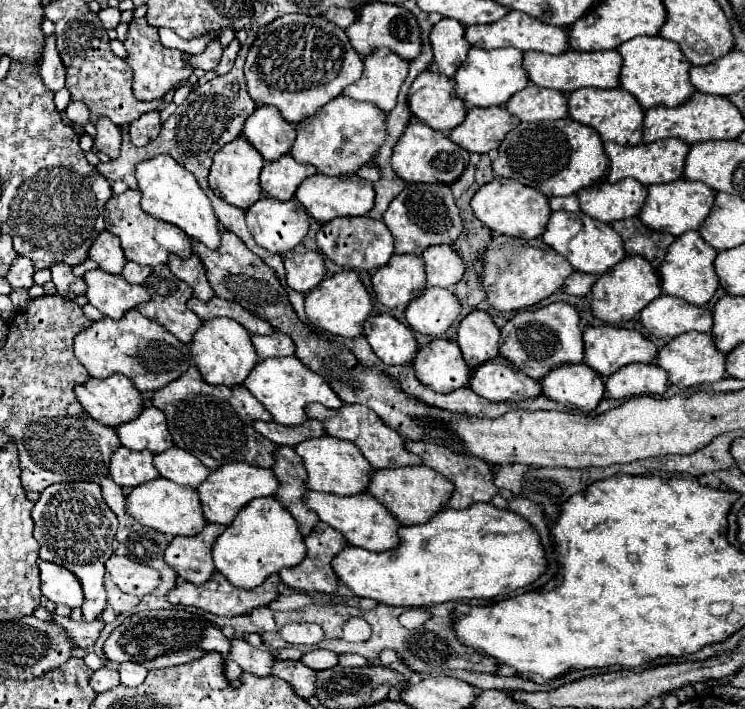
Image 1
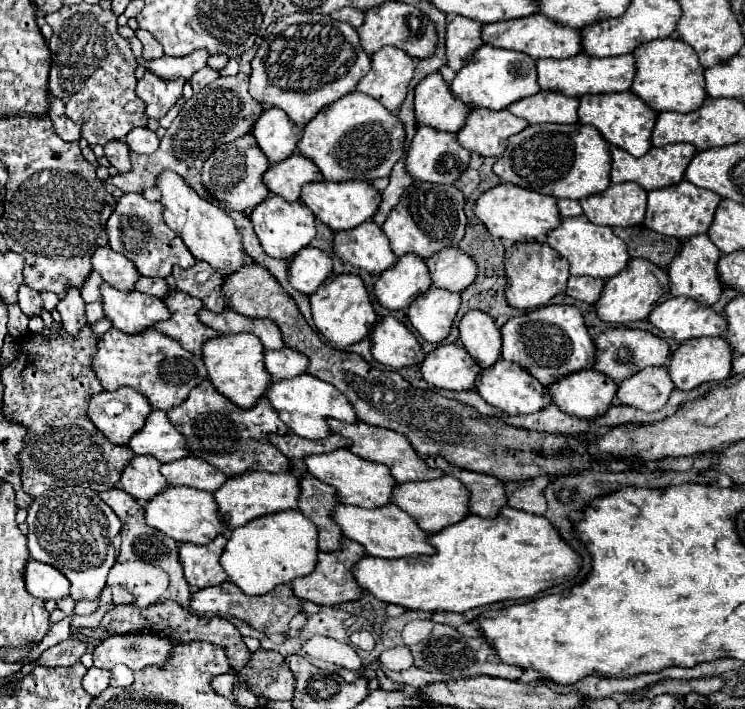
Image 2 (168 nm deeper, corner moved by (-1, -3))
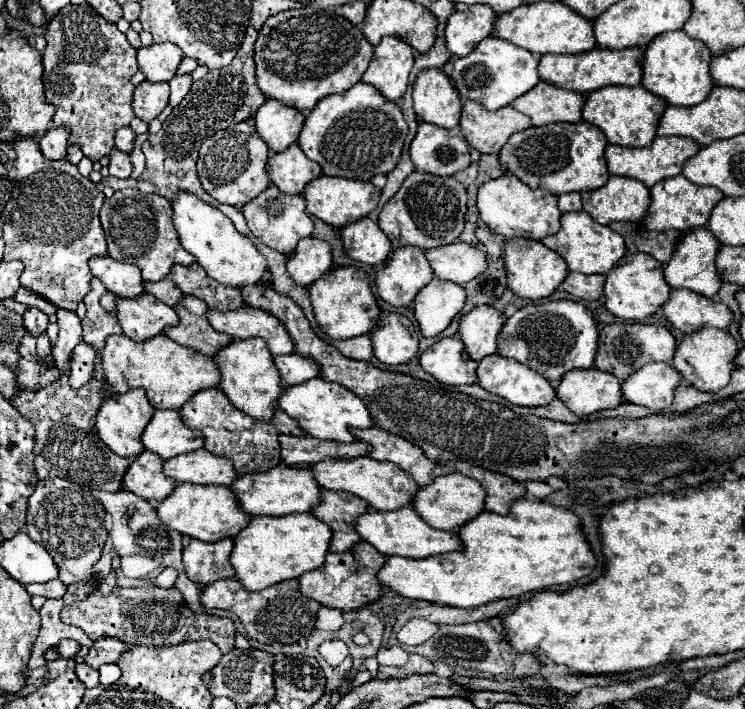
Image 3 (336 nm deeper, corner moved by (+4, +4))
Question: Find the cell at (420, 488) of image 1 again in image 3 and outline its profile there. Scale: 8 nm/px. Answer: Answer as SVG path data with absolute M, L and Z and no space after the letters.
M453 472L447 476L435 478L433 484L421 486L415 492L411 506L429 526L439 528L439 530L457 530L459 526L469 522L475 514L483 512L483 498L485 498L485 490L479 482L475 482L473 478L463 476L459 472Z

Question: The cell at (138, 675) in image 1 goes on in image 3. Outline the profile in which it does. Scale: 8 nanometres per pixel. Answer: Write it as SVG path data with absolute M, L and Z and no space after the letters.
M103 664L103 666L99 668L99 674L101 674L99 682L101 682L103 686L109 686L109 684L115 684L115 682L121 678L121 668L119 668L117 664Z

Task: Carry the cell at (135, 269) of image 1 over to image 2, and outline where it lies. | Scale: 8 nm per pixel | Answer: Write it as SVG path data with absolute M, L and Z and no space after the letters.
M140 277L140 281L136 283L136 291L162 299L162 297L170 291L170 287L168 287L166 279L150 279L150 277Z

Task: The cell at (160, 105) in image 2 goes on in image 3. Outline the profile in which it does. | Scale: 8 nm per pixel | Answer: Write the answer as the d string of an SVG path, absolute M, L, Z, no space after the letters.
M143 80L133 94L133 110L135 116L151 122L161 114L161 110L169 102L169 82L147 82Z

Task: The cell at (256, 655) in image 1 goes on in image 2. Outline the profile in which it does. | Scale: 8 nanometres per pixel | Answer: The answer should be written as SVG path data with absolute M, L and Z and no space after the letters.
M162 601L162 603L154 603L148 607L136 607L136 605L116 605L112 607L100 621L100 625L96 629L90 627L80 627L78 631L84 633L86 637L94 637L94 639L104 639L106 635L128 635L132 631L154 631L156 635L168 635L168 639L180 639L180 643L190 643L190 641L208 641L214 645L220 645L226 651L226 657L230 661L232 669L242 669L248 661L250 661L250 651L242 641L242 635L238 633L238 629L222 619L222 617L198 617L192 615L190 611L186 611L184 607L180 607L178 603L172 601Z

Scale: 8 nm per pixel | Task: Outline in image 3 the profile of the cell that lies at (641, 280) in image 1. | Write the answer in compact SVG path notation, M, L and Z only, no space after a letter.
M633 254L633 258L623 260L607 274L605 282L605 306L621 320L643 320L657 312L657 308L669 296L669 284L663 276L663 266L649 254Z

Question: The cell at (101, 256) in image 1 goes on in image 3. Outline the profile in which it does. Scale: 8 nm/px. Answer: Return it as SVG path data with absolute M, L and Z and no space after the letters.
M93 256L89 260L89 268L91 274L97 276L107 290L117 296L135 298L143 292L143 278L135 264L127 264L111 256Z

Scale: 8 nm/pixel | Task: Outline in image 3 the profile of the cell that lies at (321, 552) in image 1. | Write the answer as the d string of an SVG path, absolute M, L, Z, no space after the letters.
M365 540L357 542L353 546L353 552L359 554L359 564L357 568L339 584L339 586L333 586L331 582L331 576L325 572L325 566L317 568L317 570L311 570L307 574L303 574L299 578L299 592L303 592L303 596L311 598L311 600L317 600L321 602L323 606L331 606L331 608L337 608L337 610L349 610L349 608L361 608L363 604L369 604L369 602L375 602L379 596L381 596L381 584L377 580L377 572L381 570L381 566L385 564L385 558Z

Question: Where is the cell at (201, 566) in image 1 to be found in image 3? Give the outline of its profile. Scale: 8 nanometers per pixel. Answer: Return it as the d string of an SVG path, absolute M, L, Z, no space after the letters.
M191 538L183 548L183 566L189 580L199 586L211 584L219 578L231 578L233 568L229 564L229 554L233 548L231 538L221 538L217 542L201 542Z

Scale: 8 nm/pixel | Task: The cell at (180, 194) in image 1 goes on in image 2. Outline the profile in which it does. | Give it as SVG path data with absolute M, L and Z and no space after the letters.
M164 171L158 179L156 185L162 193L162 205L164 205L164 219L168 223L168 227L182 237L182 241L186 243L188 251L200 259L206 261L210 267L214 267L216 271L224 273L224 275L232 275L236 271L240 271L248 261L248 255L242 247L242 239L240 233L232 221L232 217L228 213L224 213L220 207L216 207L214 203L202 199L184 179L180 179L180 175L176 175L174 171Z

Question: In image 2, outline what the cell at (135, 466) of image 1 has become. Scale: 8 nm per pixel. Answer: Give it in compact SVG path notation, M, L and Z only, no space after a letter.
M138 455L132 459L132 463L126 465L120 487L136 497L138 501L150 501L158 493L162 493L168 487L168 481L160 473L160 461L156 457L144 457Z

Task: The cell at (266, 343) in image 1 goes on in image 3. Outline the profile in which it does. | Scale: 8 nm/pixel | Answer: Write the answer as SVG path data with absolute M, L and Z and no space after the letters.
M295 352L283 354L283 356L273 356L273 362L275 362L275 366L281 374L281 382L285 386L299 384L299 382L319 376L319 366L315 362L311 362L309 358L303 358Z

